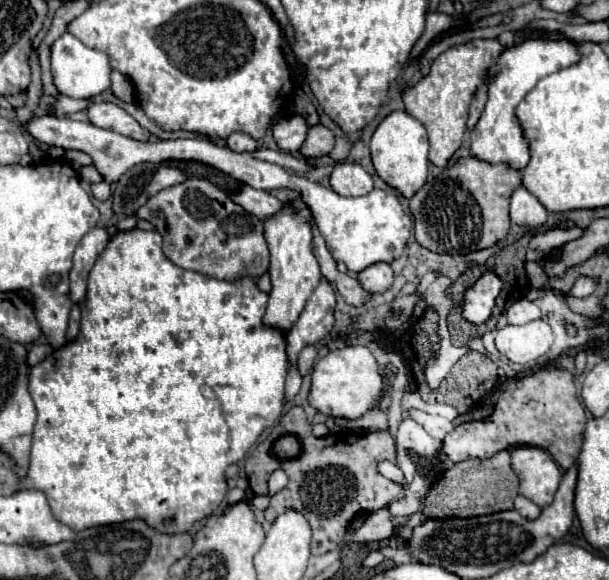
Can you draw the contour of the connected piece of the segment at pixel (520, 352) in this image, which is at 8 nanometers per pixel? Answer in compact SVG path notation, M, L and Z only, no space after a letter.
M546 321L506 325L496 333L496 349L514 363L530 363L542 357L552 345L552 329Z

